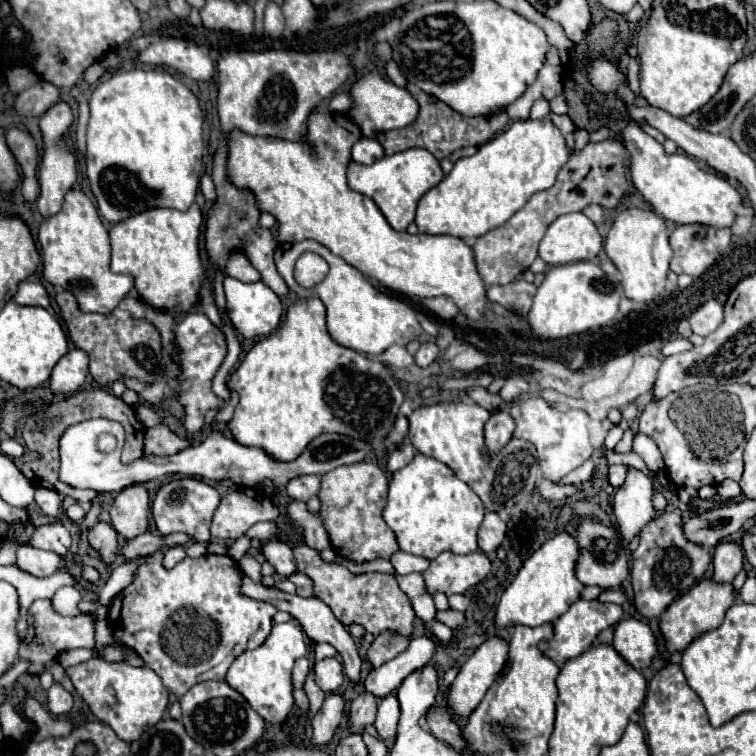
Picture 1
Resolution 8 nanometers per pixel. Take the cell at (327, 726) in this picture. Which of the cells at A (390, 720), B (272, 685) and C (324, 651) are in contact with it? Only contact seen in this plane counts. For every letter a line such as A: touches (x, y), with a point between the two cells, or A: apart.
A: apart
B: apart
C: apart

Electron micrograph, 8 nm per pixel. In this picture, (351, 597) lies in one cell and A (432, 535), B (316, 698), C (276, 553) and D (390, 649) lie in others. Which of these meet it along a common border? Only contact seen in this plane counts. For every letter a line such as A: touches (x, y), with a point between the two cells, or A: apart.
A: apart
B: apart
C: touches (294, 559)
D: touches (395, 632)

